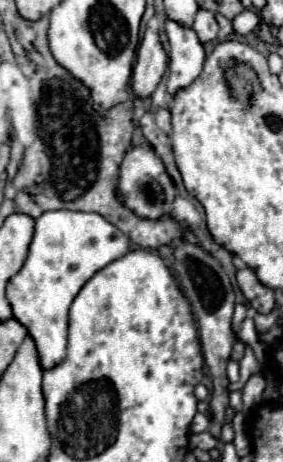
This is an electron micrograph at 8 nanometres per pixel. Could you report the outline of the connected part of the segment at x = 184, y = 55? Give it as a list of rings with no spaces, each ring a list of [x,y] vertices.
[[[167,21],[165,29],[171,43],[171,55],[169,55],[171,73],[167,79],[167,91],[171,95],[177,95],[177,91],[189,87],[199,77],[205,61],[205,49],[199,43],[193,29],[181,27],[175,21]]]

